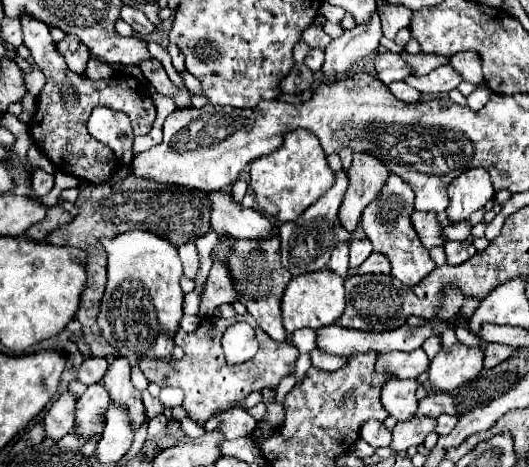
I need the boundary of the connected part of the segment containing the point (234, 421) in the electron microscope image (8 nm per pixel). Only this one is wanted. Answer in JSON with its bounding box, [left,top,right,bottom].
[201,408,255,438]

